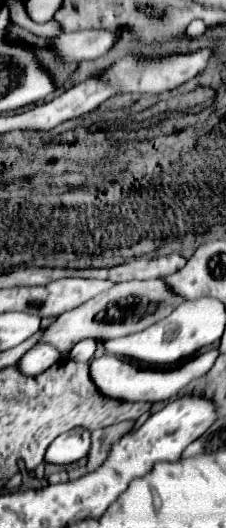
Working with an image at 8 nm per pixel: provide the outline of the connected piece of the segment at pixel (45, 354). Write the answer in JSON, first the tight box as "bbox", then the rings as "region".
{"bbox":[20,345,60,375],"region":[[[36,345],[28,351],[28,355],[24,355],[24,359],[20,359],[20,371],[24,375],[38,375],[42,371],[46,371],[50,365],[54,365],[60,359],[60,353],[52,347],[52,345]]]}

